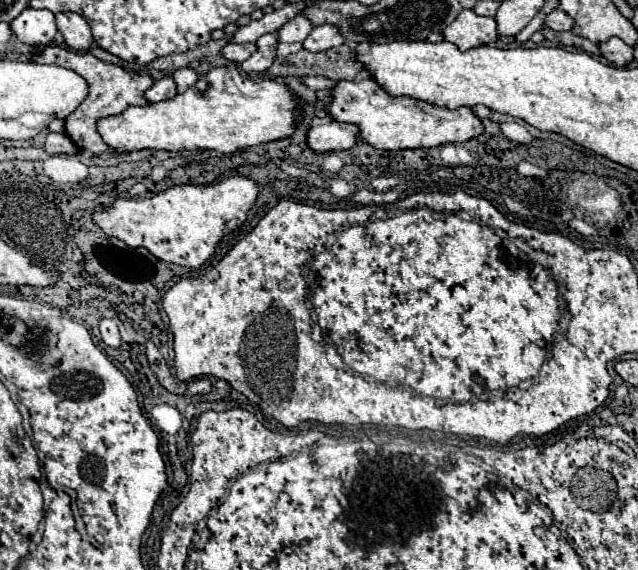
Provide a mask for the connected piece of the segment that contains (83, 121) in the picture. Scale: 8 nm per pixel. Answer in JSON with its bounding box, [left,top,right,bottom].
[32,45,154,157]

